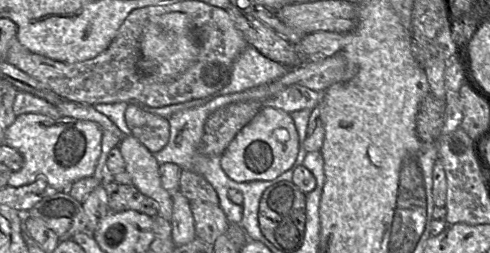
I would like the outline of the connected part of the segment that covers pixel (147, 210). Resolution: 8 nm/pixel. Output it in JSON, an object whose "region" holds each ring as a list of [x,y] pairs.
{"region":[[[114,181],[105,186],[107,202],[111,211],[137,211],[139,213],[156,217],[158,209],[155,202],[142,194],[134,185],[123,185]]]}

